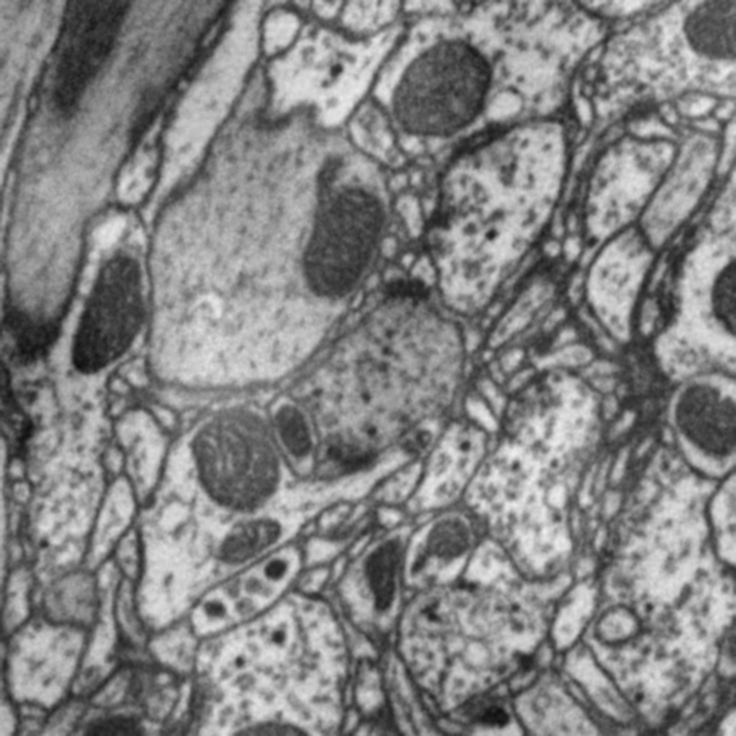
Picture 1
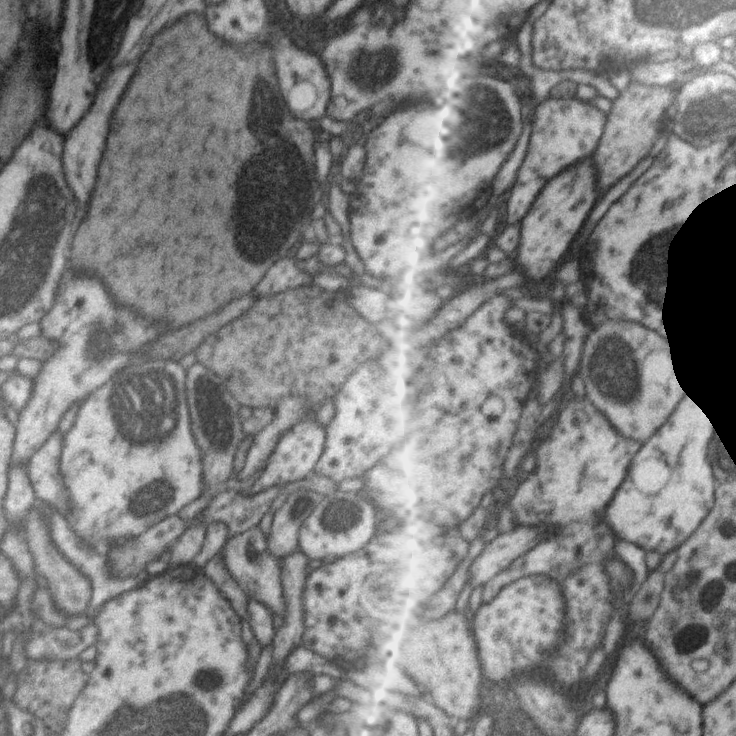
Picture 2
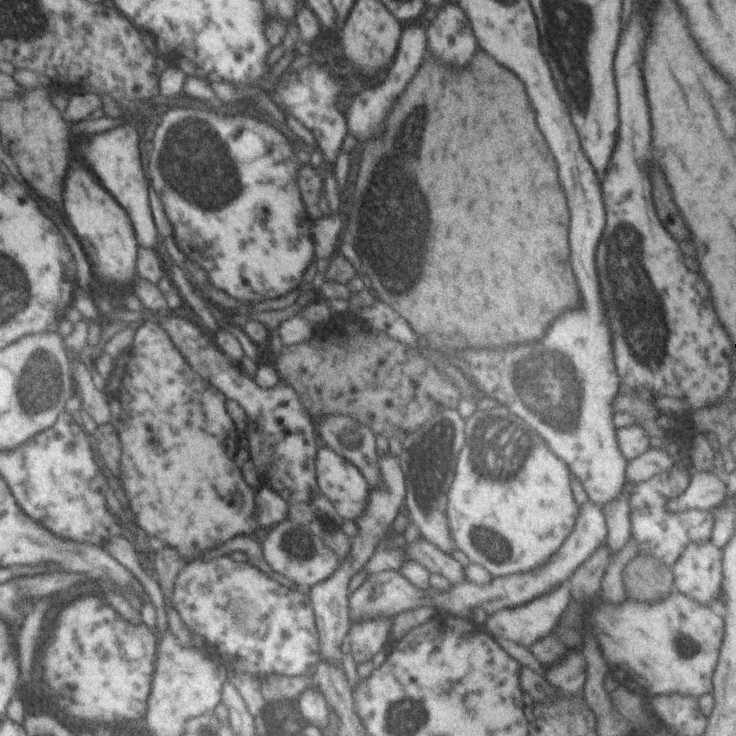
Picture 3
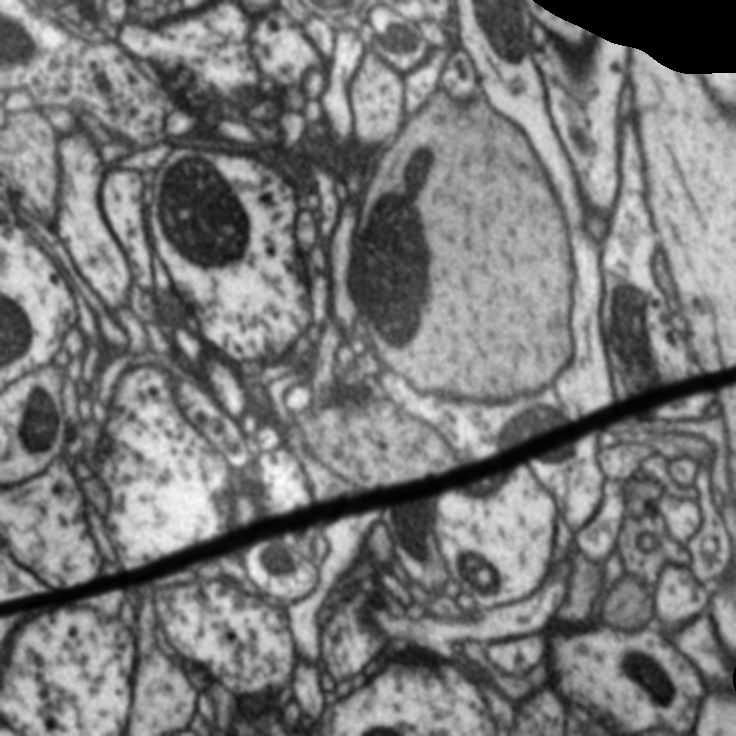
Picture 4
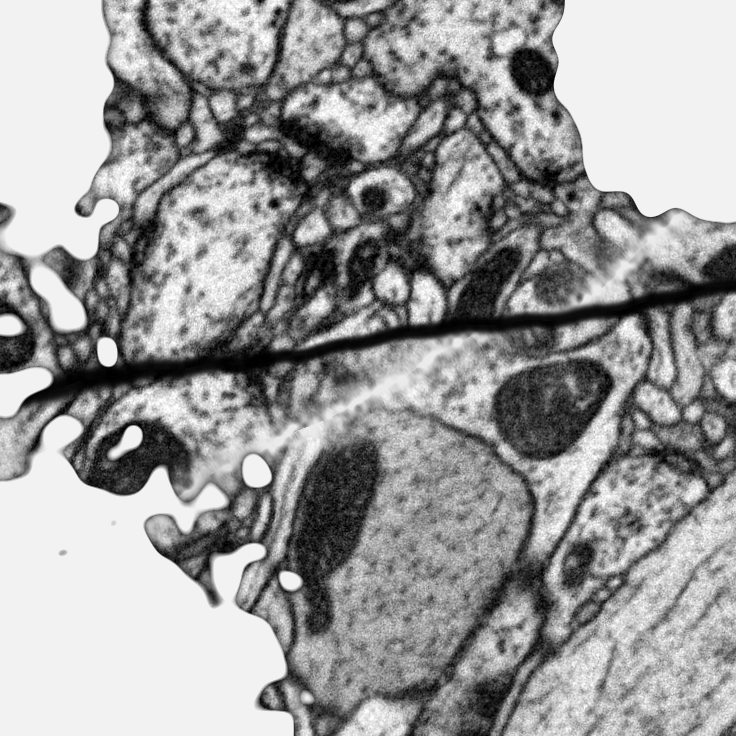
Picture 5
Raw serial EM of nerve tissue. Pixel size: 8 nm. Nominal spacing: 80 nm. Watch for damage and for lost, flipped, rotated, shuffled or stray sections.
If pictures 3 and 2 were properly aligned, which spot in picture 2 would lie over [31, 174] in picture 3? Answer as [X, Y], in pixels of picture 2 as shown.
[639, 153]

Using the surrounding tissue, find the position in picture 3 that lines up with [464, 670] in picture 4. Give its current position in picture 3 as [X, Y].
[485, 635]

